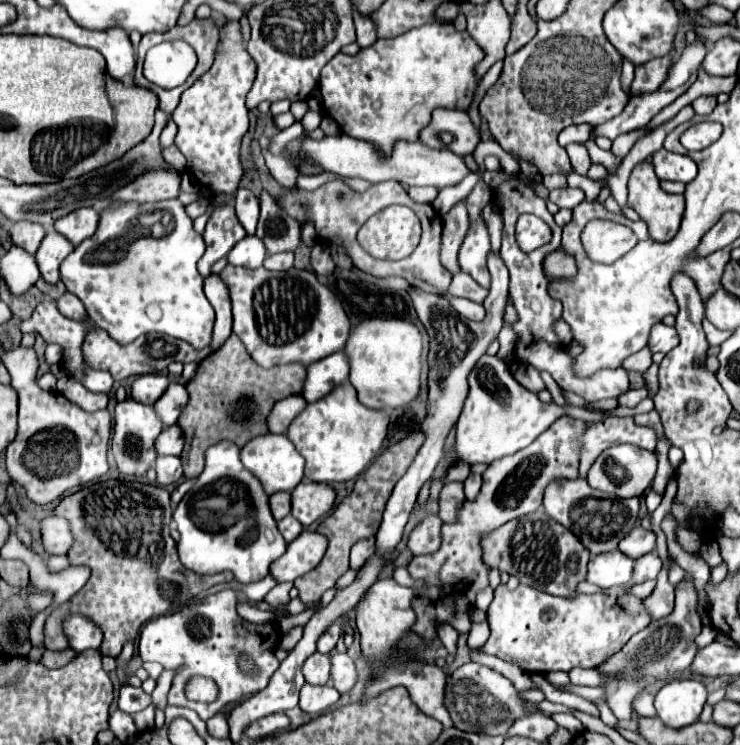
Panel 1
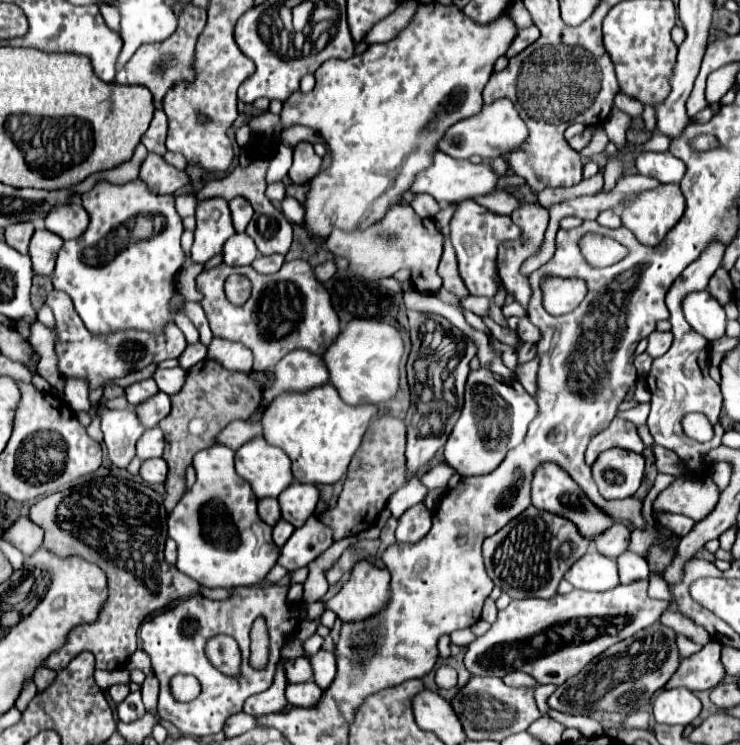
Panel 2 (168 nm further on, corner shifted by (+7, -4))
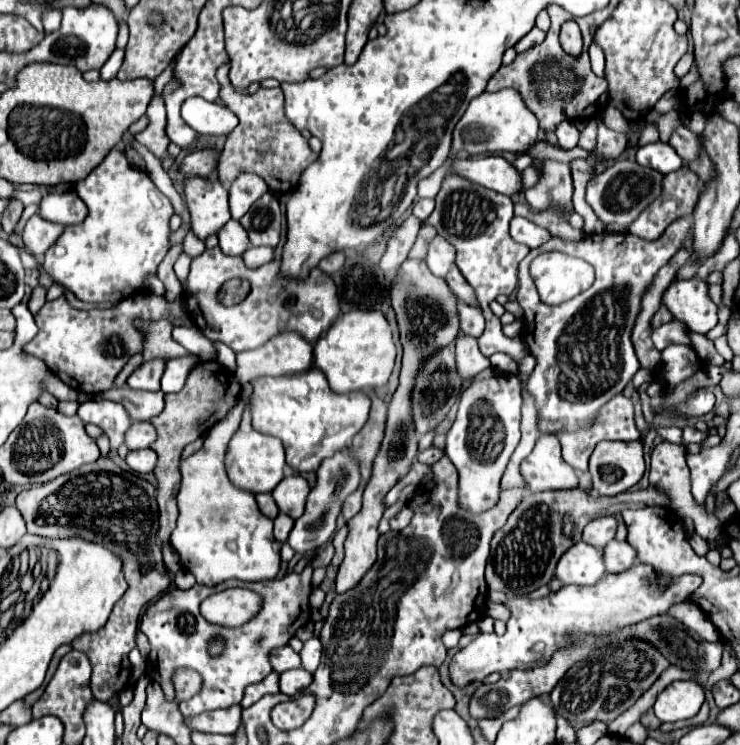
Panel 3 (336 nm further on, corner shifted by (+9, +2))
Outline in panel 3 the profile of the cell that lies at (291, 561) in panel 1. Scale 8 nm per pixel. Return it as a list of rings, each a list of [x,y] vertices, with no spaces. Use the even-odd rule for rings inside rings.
[[[349,449],[337,451],[335,455],[331,455],[331,459],[323,459],[323,463],[319,465],[319,471],[317,471],[315,487],[311,489],[311,493],[307,497],[305,513],[295,521],[295,527],[293,527],[287,543],[301,555],[313,553],[317,547],[325,545],[337,527],[337,517],[341,513],[345,499],[359,487],[359,483],[361,483],[359,461],[349,453]]]

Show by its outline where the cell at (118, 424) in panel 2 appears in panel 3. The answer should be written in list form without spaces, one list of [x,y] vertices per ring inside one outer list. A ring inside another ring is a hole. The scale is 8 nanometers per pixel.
[[[85,401],[79,405],[77,415],[81,417],[83,423],[93,423],[99,425],[109,441],[111,441],[111,449],[117,449],[123,443],[123,435],[131,425],[131,419],[125,411],[125,407],[121,403],[115,401]]]

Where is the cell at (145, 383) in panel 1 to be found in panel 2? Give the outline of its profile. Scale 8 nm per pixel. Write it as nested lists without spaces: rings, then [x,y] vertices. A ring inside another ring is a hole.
[[[145,379],[145,381],[139,381],[139,383],[129,385],[129,387],[125,389],[125,397],[127,397],[129,405],[133,405],[133,407],[135,407],[135,405],[143,403],[145,399],[153,397],[157,391],[159,391],[157,383],[155,383],[153,379]]]

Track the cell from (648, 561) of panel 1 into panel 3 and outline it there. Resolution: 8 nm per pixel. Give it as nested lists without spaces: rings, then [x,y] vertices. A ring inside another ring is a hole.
[[[613,539],[611,543],[607,543],[607,547],[603,547],[603,561],[609,573],[617,573],[629,569],[637,561],[637,557],[633,547],[629,547],[629,543]]]

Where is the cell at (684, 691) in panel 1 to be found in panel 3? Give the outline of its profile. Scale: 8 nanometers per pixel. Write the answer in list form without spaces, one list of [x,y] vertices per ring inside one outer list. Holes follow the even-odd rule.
[[[675,681],[659,693],[655,703],[655,715],[665,721],[681,721],[691,719],[699,713],[705,701],[703,687],[697,681]]]

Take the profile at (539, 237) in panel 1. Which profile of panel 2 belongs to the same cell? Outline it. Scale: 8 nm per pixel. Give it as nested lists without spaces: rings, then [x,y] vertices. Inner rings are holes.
[[[469,199],[459,203],[459,207],[451,219],[451,235],[449,237],[457,251],[459,275],[471,295],[493,297],[493,293],[497,291],[497,283],[495,283],[497,247],[503,241],[518,240],[521,239],[521,236],[521,229],[517,229],[517,225],[507,215],[495,215]]]

